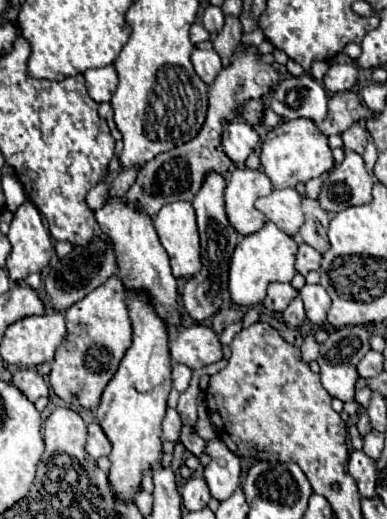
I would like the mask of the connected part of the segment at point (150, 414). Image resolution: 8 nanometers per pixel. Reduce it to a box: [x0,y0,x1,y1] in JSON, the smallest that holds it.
[96,294,172,502]

